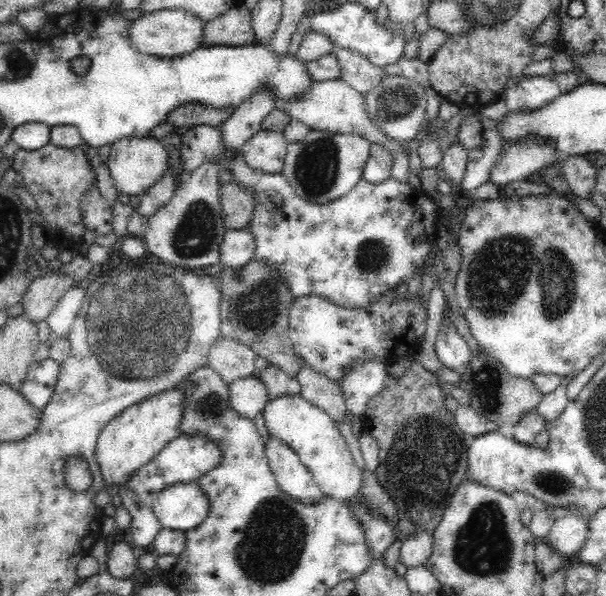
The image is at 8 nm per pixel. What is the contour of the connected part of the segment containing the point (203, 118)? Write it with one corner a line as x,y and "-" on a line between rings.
201,104
181,105
165,117
165,122
171,124
177,131
191,125
210,125
217,128
223,121
227,121
227,117
234,111
233,108
217,110

